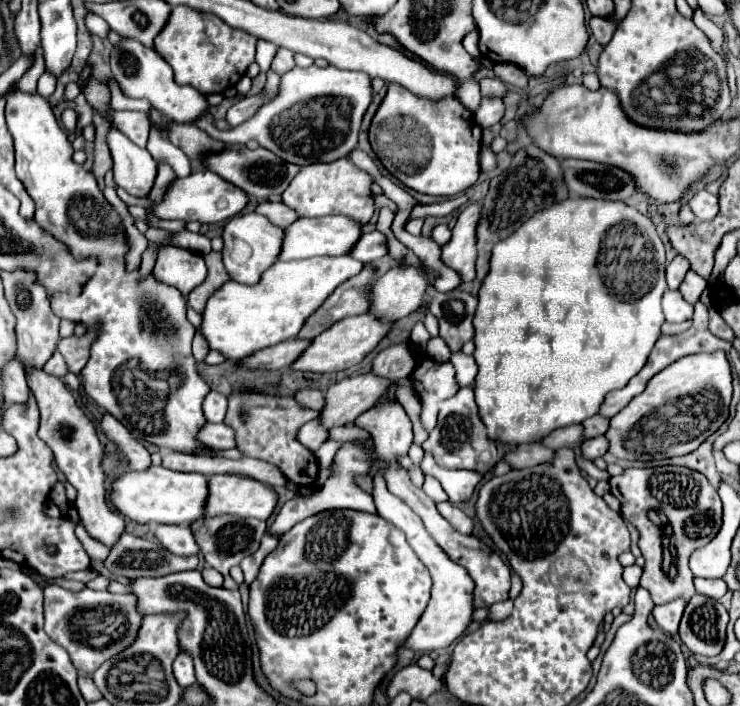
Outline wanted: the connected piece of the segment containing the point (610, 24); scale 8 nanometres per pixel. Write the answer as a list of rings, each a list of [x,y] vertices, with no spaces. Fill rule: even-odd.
[[[591,17],[589,28],[591,28],[591,36],[593,36],[601,46],[605,46],[605,42],[611,40],[611,34],[613,34],[615,28],[617,28],[617,22],[613,22],[613,20],[609,20],[609,18]]]

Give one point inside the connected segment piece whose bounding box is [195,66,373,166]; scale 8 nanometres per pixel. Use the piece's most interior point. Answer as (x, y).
(316, 117)

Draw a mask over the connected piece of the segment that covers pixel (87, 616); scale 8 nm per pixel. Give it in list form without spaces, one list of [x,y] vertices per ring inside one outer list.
[[[59,584],[45,586],[45,632],[53,642],[63,646],[79,672],[93,674],[105,660],[113,658],[137,638],[141,616],[135,610],[131,594],[111,594],[107,590],[71,592]]]

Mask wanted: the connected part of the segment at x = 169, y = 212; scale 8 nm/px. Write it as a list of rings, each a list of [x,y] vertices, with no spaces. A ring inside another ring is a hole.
[[[211,170],[193,172],[187,178],[179,178],[171,184],[171,188],[165,194],[165,200],[157,206],[153,206],[153,212],[163,220],[197,220],[201,224],[217,224],[233,218],[239,214],[249,202],[249,196],[233,186],[231,182],[223,180]]]

